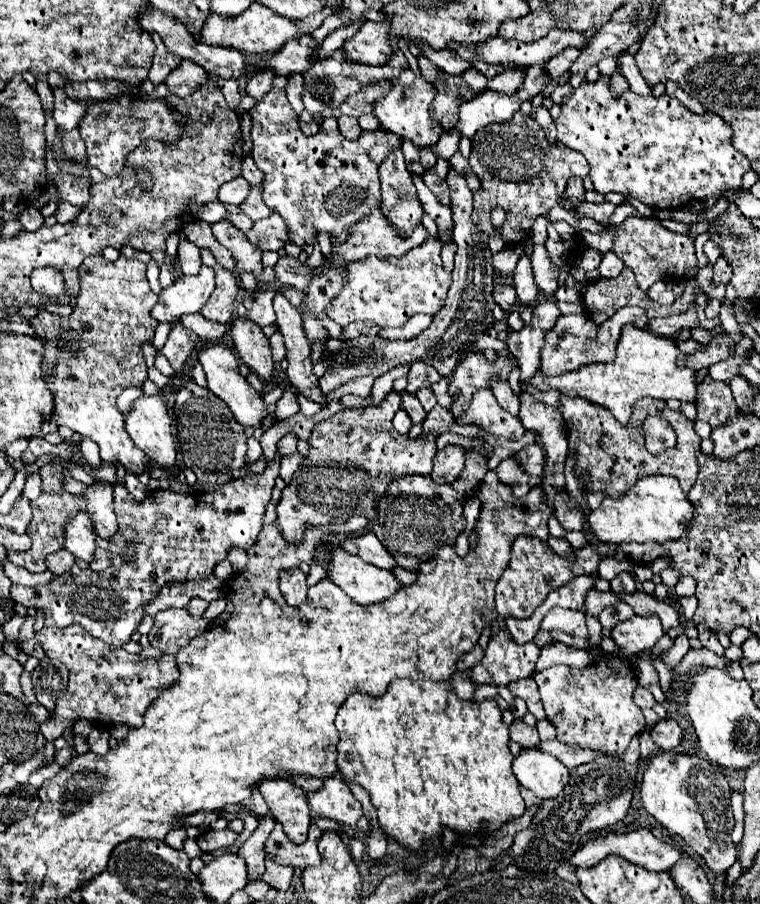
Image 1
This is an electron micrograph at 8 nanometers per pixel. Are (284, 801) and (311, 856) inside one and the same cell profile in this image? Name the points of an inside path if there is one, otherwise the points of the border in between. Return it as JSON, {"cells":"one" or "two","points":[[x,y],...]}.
{"cells":"two","points":[[275,822],[280,822],[284,828],[284,833],[290,838],[290,841],[297,844],[306,842],[310,825],[314,822]]}

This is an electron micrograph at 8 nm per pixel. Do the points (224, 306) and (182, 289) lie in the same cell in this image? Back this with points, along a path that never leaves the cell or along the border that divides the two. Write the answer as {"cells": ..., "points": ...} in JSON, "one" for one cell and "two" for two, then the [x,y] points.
{"cells":"two","points":[[199,312],[216,290],[215,271],[203,264]]}

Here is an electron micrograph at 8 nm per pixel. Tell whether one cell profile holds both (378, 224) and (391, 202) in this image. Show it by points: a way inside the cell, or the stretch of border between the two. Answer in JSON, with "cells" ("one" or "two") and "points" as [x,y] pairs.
{"cells":"two","points":[[381,204],[383,212],[387,214],[387,218],[396,226],[396,229],[399,229],[400,233],[413,233],[416,225],[421,223]]}

